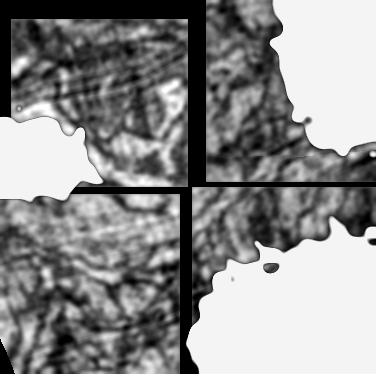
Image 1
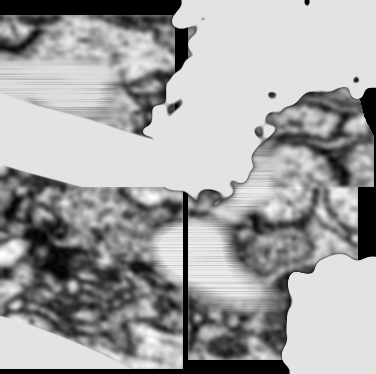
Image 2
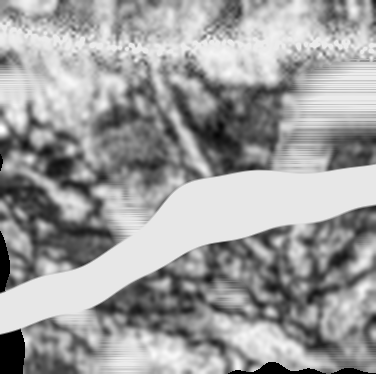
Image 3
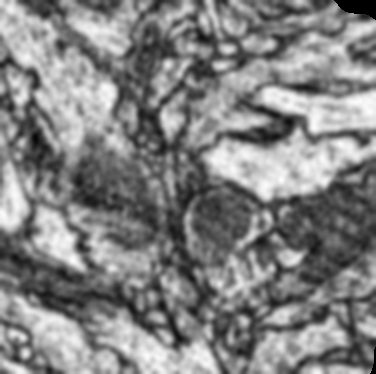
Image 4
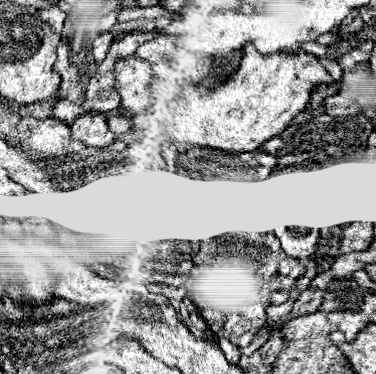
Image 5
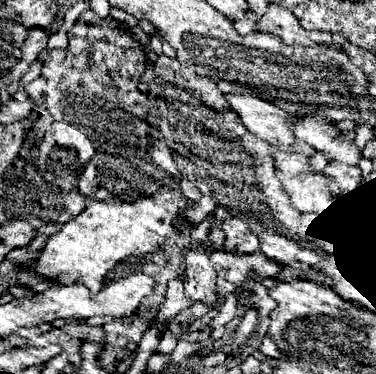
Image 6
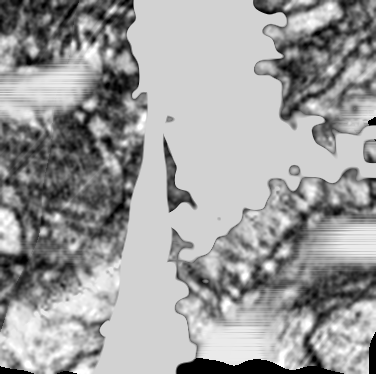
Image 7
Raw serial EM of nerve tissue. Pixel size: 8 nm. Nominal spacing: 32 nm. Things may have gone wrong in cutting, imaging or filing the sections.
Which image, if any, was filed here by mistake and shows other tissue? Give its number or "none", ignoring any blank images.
2

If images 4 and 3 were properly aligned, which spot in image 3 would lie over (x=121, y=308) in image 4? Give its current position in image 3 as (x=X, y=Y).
(x=195, y=303)

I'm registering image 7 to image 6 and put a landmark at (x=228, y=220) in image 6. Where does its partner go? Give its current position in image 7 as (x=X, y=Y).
(x=74, y=112)

